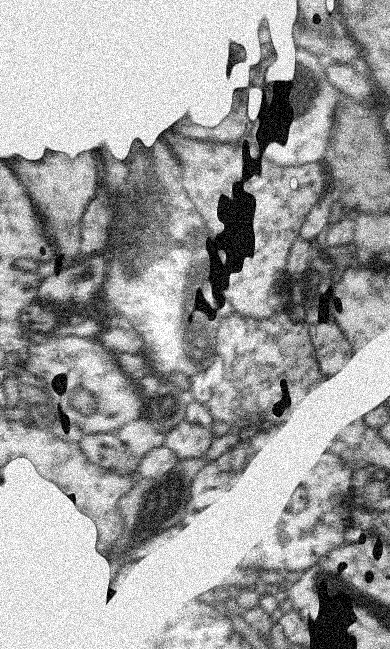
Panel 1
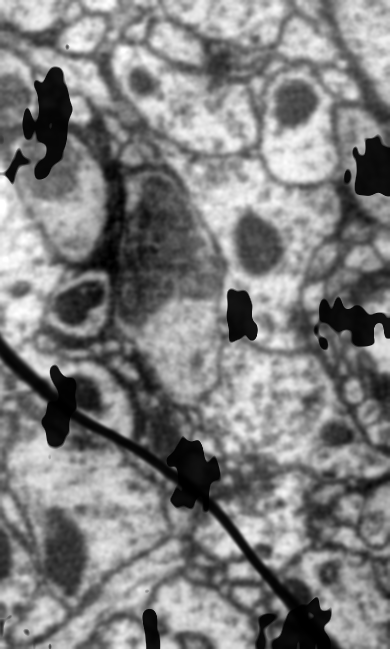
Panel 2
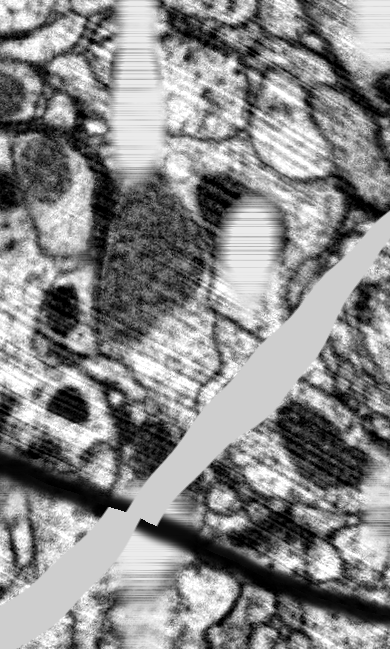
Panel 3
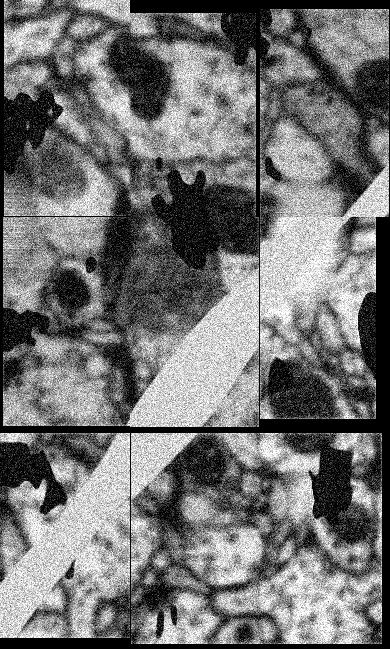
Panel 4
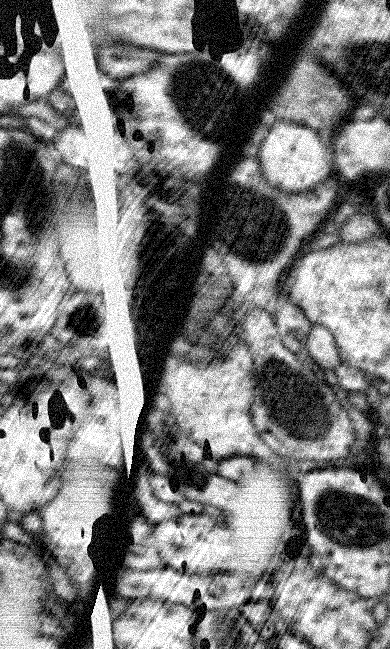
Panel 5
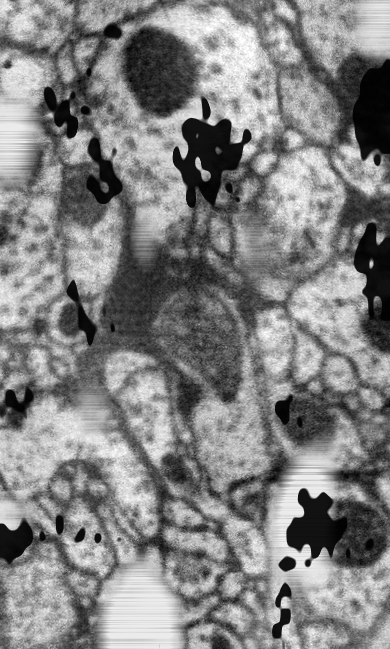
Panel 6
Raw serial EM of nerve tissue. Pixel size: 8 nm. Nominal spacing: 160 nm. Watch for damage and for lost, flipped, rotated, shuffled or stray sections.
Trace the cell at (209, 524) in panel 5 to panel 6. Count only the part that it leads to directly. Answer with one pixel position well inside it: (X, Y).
(192, 576)

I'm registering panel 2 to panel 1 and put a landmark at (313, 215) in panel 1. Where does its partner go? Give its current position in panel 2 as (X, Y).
(327, 237)

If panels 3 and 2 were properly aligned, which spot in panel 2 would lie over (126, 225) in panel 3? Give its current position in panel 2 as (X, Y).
(147, 239)

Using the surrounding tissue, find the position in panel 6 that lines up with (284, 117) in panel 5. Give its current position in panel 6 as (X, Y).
(304, 131)

